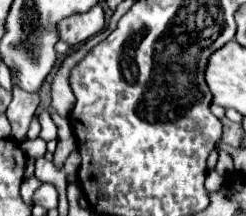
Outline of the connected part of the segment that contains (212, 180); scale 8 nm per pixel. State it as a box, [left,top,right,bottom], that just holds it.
[205,170,225,193]

